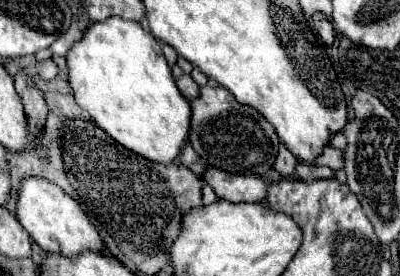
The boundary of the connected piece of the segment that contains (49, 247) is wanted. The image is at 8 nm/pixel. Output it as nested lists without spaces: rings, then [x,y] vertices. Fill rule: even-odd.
[[[25,177],[17,193],[17,221],[31,235],[31,239],[49,253],[61,253],[65,257],[75,257],[85,249],[103,251],[103,241],[97,229],[91,225],[77,201],[73,201],[61,187],[43,177]]]

